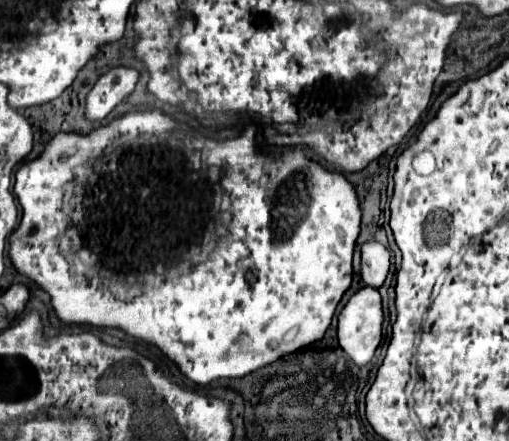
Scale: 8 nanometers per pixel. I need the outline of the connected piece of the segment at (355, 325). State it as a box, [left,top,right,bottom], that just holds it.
[337,287,383,365]

